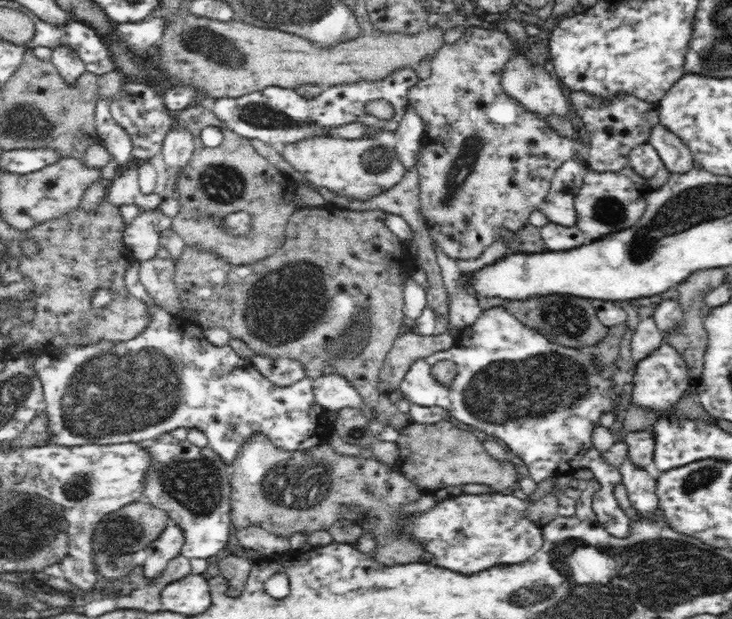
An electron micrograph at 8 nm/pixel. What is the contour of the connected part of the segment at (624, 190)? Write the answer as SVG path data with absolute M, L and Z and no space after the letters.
M629 166L618 172L586 173L575 198L576 225L587 239L592 240L626 230L634 226L644 214L647 196L652 190L646 184L646 178L636 174Z

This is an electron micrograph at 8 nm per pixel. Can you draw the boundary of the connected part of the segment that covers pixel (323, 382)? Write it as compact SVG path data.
M326 374L313 379L315 402L328 412L342 408L364 408L359 392L342 374Z

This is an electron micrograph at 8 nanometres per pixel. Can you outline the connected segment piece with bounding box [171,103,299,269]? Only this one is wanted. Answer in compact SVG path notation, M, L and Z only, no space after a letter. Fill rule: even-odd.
M207 103L203 105L194 105L190 106L188 108L185 108L184 110L178 111L176 114L175 122L177 126L181 126L182 128L186 129L189 134L192 135L193 138L193 145L194 145L194 152L192 153L192 160L188 162L188 164L182 169L180 173L178 173L178 179L176 187L174 188L175 197L179 201L180 209L177 212L177 214L171 218L171 228L173 229L180 238L183 239L186 245L191 247L196 247L196 249L200 251L208 251L216 254L219 257L222 257L224 261L230 263L234 267L239 267L240 269L245 264L252 264L256 261L262 260L263 258L269 257L273 254L273 252L280 246L282 246L283 242L285 241L285 225L286 221L291 217L291 214L294 213L296 210L299 209L296 204L293 202L294 198L294 192L295 192L295 186L293 179L290 177L287 177L286 175L283 175L272 165L266 158L262 157L260 154L256 153L254 150L254 147L251 146L251 139L244 138L243 136L240 136L239 134L236 134L232 129L229 129L226 126L226 123L222 120L220 120L210 109L209 105ZM206 126L216 126L216 128L219 128L223 134L223 140L219 146L216 147L208 147L205 146L202 143L202 139L200 139L200 132L206 128ZM232 212L252 212L252 220L254 220L254 224L252 224L251 229L242 236L234 236L230 235L226 229L222 229L220 227L220 220L222 218L226 218L228 214L232 214Z

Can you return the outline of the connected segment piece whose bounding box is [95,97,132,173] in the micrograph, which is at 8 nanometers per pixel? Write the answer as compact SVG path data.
M99 98L96 101L96 130L99 142L108 151L111 160L117 166L117 173L126 168L132 161L131 140L126 131L112 118L109 109L110 98Z

